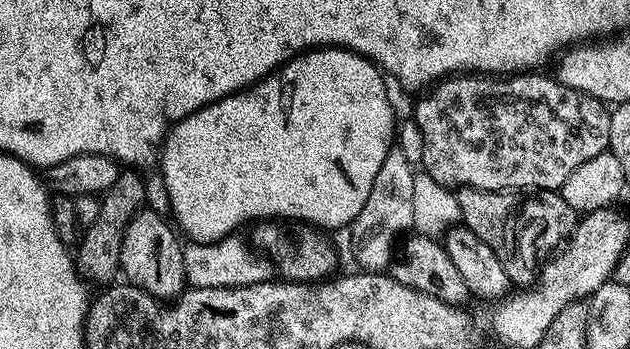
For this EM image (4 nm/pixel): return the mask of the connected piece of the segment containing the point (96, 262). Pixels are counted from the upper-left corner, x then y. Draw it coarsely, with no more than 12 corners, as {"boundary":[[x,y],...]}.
{"boundary":[[122,170],[82,232],[82,280],[112,282],[123,233],[142,210],[147,185]]}

